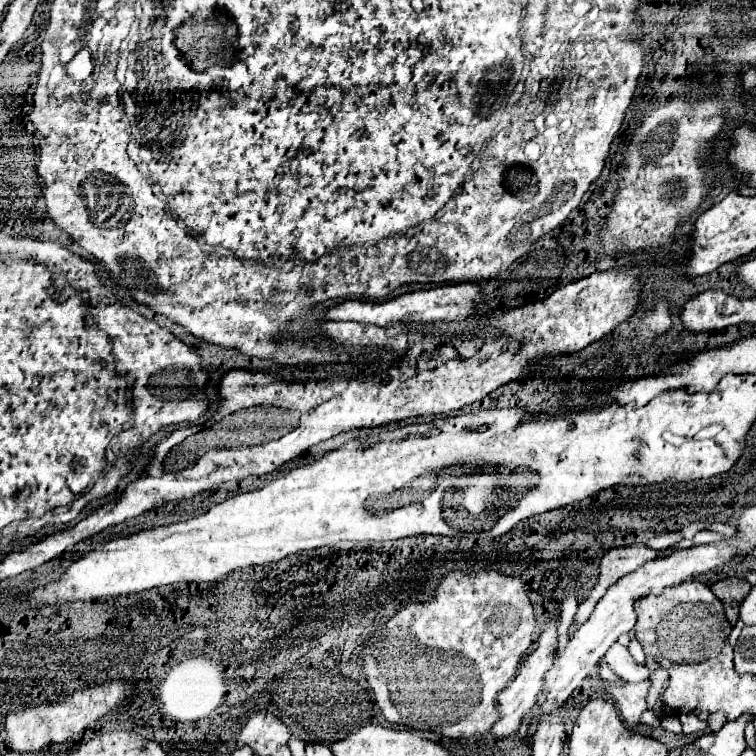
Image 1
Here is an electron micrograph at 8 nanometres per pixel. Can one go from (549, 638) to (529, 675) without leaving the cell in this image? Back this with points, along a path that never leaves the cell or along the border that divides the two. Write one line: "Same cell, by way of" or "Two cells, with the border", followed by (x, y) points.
Same cell, by way of (542, 658)

